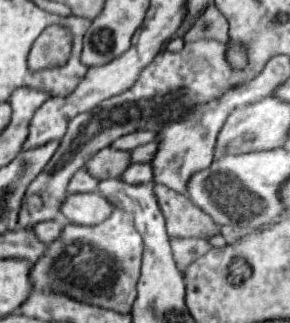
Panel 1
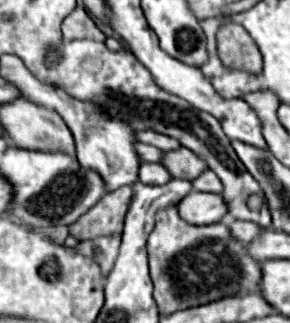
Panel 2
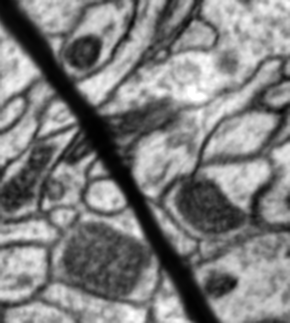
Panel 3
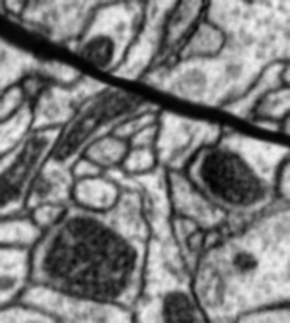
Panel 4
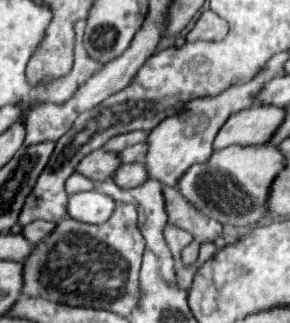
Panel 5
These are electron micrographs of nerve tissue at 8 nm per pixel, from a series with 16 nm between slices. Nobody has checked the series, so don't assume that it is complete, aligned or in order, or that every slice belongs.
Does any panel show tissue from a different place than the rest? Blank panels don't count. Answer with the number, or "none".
none

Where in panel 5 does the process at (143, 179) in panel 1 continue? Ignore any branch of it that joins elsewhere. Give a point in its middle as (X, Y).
(129, 177)

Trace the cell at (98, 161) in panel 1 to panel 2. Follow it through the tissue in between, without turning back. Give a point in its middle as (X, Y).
(182, 164)

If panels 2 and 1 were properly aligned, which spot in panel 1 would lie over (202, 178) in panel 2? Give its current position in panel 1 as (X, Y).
(87, 178)

